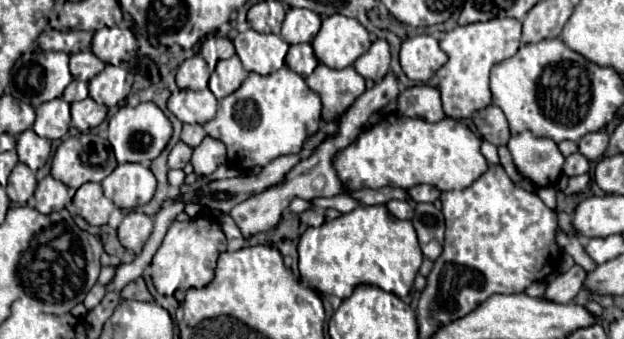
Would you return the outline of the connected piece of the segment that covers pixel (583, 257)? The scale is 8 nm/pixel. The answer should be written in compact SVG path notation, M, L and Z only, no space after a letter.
M558 232L558 246L560 246L564 252L568 252L568 254L574 258L574 262L580 264L586 272L590 272L590 270L594 270L594 266L598 266L598 264L586 254L586 250L584 250L584 246L578 242L578 238L566 236L564 232Z

